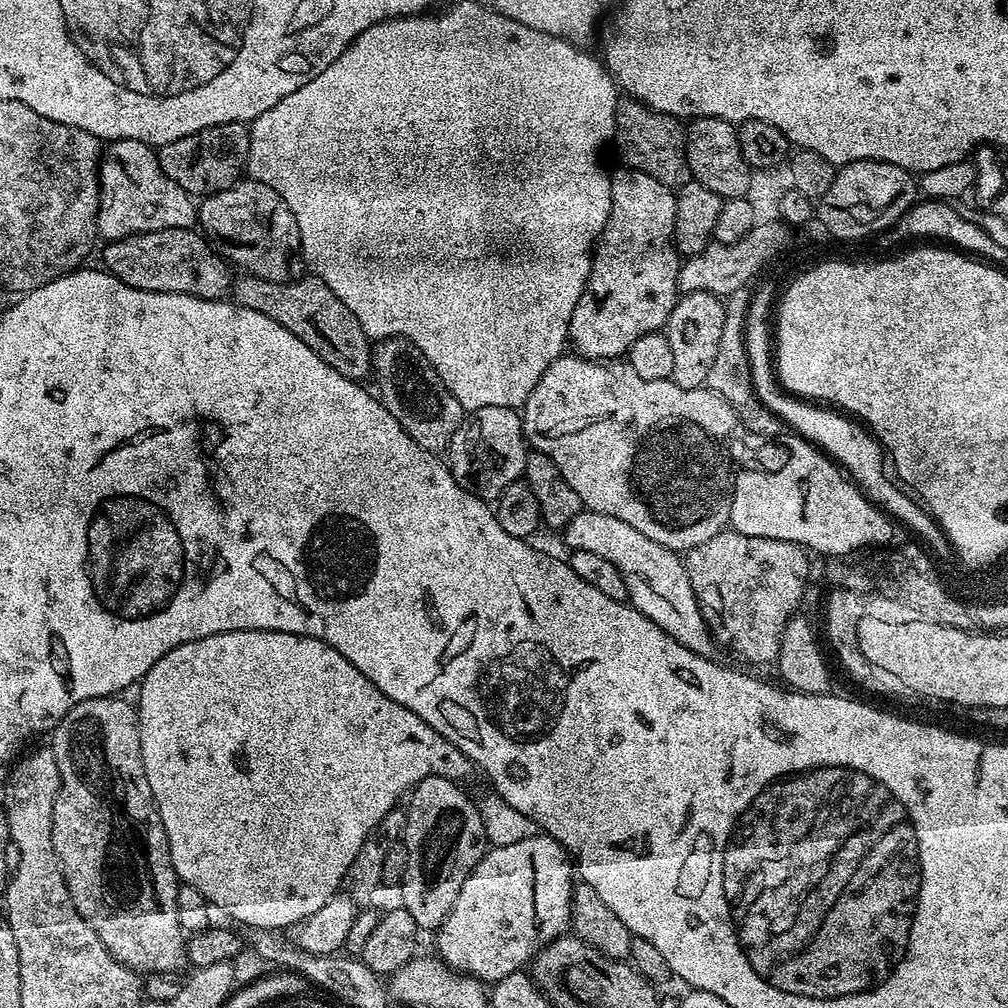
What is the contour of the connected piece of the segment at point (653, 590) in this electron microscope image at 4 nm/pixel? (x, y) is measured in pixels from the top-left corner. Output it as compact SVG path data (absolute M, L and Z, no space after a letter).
M581 510L573 520L562 529L562 536L569 544L569 549L591 550L618 566L618 574L622 574L622 582L626 582L628 600L650 622L662 626L670 638L674 638L686 650L694 650L694 654L711 657L712 651L718 648L712 630L704 620L704 613L696 600L694 590L690 586L688 572L684 561L672 549L654 542L654 538L646 538L634 526L622 522L618 518L610 518L610 514L598 514Z

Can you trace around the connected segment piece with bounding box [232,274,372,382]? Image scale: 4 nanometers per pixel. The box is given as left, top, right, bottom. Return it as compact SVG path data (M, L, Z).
M242 274L232 286L233 303L273 318L305 342L328 365L348 380L365 381L372 371L372 344L354 314L342 300L315 274L294 278L286 283L274 283L251 274Z

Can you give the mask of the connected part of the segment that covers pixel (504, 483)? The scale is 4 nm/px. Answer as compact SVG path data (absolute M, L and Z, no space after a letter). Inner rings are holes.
M486 406L473 408L465 415L454 438L448 443L446 463L452 469L454 479L467 492L473 492L485 502L492 502L523 477L528 453L520 412L506 406Z

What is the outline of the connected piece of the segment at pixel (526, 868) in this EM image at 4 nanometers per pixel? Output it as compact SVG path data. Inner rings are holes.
M537 834L522 838L522 842L514 842L510 846L489 847L478 866L472 868L470 878L466 878L458 894L458 902L435 933L435 955L454 971L474 976L481 982L495 982L519 972L535 960L543 948L569 931L574 920L573 891L573 861L564 847L551 836Z

